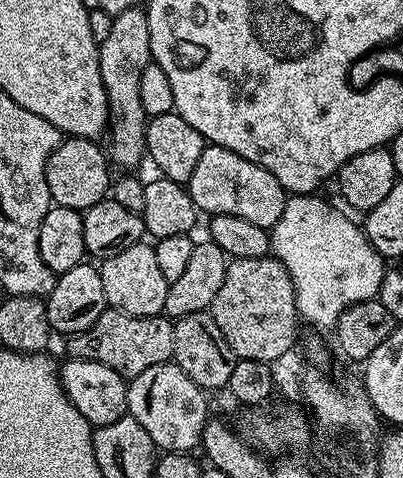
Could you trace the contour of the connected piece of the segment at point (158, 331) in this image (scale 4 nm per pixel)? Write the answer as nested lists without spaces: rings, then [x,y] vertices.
[[[106,307],[88,326],[88,330],[75,332],[69,337],[66,348],[75,360],[100,362],[100,366],[108,366],[108,370],[116,370],[123,378],[133,378],[144,374],[148,366],[168,364],[173,361],[174,320],[163,314],[161,316],[133,316],[121,312],[118,308]]]

